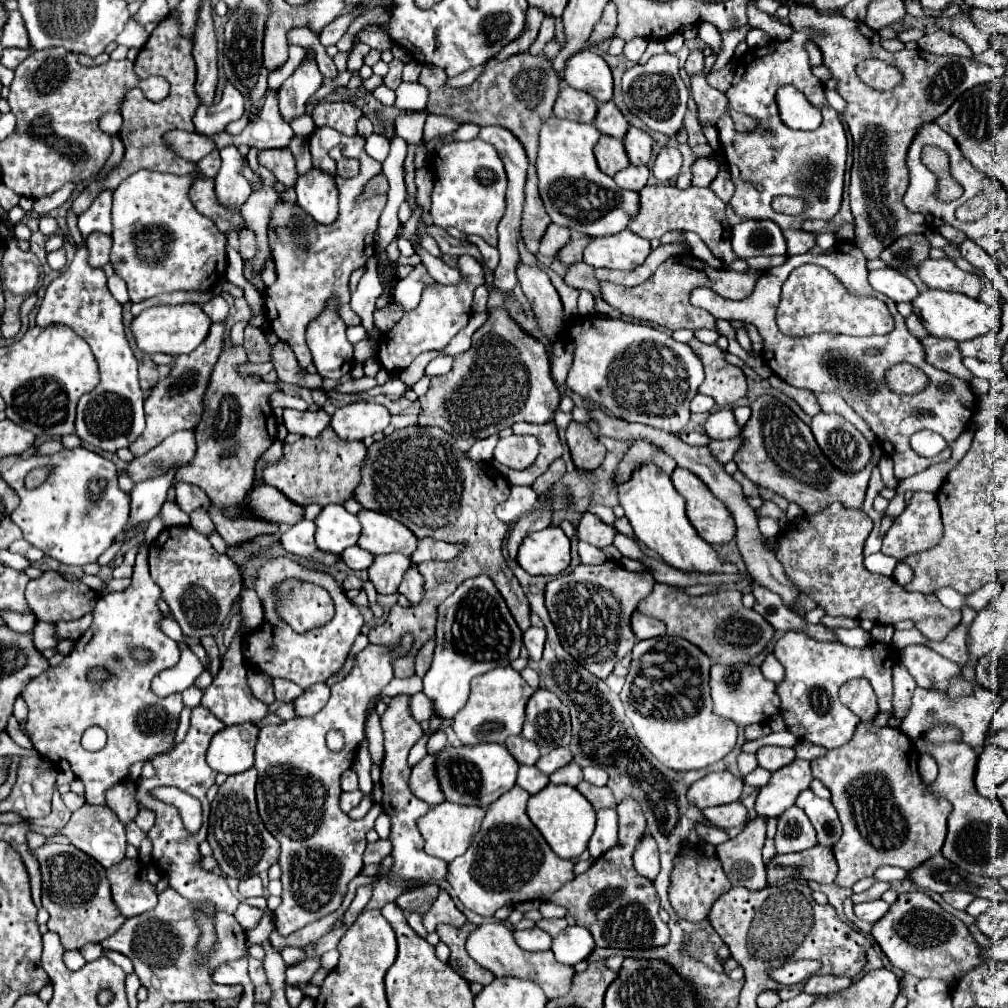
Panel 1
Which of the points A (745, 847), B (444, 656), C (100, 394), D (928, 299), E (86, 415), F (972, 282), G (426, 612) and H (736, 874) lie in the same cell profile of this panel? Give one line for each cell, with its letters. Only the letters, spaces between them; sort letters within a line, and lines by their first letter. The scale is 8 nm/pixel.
A H
B
C E
D
F
G

